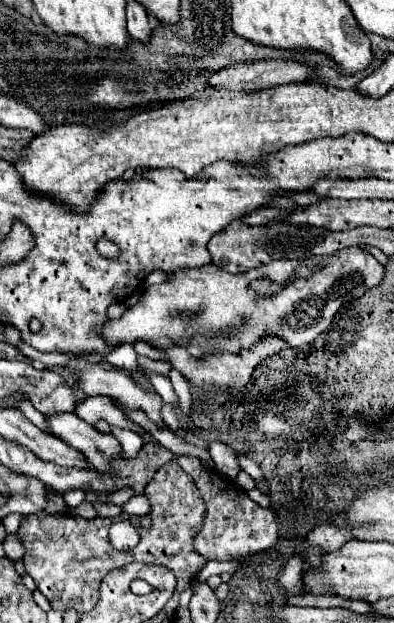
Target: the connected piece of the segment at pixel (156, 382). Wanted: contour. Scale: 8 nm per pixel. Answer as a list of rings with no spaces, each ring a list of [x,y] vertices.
[[[145,373],[145,375],[147,375],[147,379],[153,383],[155,391],[161,395],[161,399],[163,399],[165,403],[169,403],[169,405],[175,405],[175,403],[179,401],[167,377],[159,377],[159,375],[153,375],[153,373]]]

